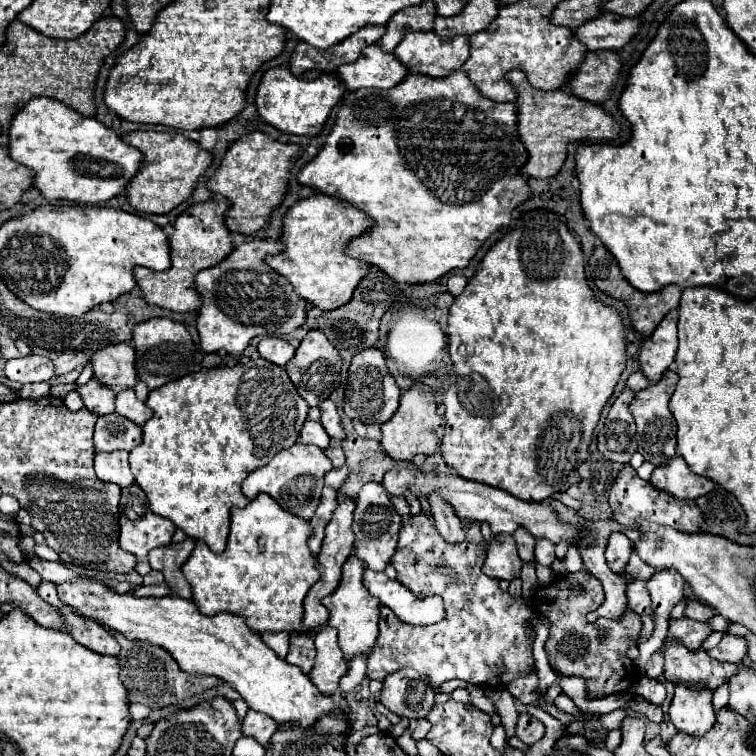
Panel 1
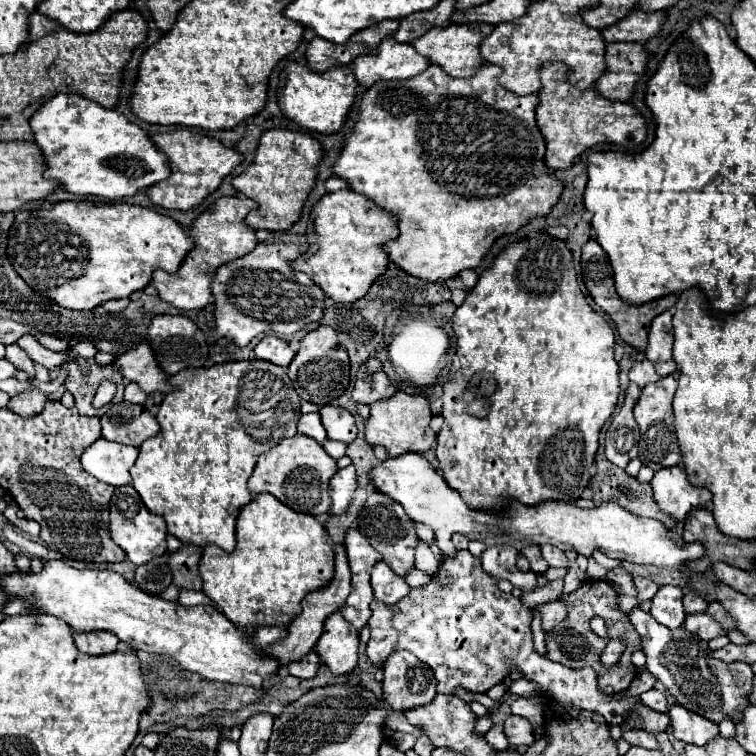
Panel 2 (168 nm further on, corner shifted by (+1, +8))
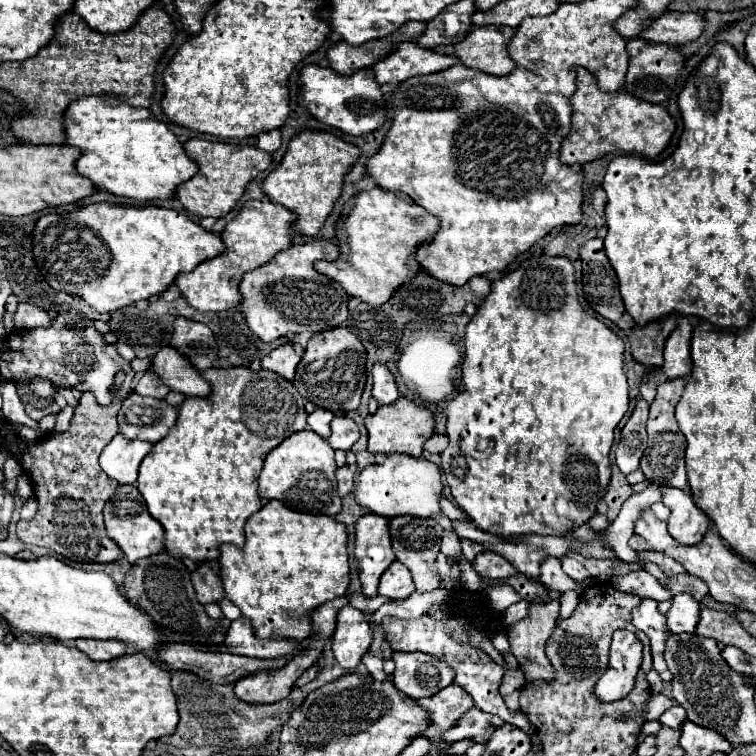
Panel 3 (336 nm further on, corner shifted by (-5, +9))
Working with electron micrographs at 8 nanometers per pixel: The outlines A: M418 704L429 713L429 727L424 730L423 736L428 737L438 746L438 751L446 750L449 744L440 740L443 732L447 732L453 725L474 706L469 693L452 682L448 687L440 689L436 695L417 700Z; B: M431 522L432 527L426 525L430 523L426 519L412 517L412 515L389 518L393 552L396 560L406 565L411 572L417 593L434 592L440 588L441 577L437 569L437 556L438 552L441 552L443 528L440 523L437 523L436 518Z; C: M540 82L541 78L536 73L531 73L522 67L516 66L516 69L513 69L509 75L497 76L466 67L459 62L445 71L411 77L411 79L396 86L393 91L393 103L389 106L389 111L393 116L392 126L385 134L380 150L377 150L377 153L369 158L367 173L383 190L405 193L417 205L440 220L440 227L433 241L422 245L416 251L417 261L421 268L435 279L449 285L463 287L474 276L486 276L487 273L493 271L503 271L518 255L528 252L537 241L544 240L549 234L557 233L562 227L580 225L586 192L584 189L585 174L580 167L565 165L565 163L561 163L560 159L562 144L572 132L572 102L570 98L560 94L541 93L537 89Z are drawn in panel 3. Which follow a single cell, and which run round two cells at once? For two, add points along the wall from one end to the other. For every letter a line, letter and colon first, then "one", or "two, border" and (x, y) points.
A: one
B: one
C: one

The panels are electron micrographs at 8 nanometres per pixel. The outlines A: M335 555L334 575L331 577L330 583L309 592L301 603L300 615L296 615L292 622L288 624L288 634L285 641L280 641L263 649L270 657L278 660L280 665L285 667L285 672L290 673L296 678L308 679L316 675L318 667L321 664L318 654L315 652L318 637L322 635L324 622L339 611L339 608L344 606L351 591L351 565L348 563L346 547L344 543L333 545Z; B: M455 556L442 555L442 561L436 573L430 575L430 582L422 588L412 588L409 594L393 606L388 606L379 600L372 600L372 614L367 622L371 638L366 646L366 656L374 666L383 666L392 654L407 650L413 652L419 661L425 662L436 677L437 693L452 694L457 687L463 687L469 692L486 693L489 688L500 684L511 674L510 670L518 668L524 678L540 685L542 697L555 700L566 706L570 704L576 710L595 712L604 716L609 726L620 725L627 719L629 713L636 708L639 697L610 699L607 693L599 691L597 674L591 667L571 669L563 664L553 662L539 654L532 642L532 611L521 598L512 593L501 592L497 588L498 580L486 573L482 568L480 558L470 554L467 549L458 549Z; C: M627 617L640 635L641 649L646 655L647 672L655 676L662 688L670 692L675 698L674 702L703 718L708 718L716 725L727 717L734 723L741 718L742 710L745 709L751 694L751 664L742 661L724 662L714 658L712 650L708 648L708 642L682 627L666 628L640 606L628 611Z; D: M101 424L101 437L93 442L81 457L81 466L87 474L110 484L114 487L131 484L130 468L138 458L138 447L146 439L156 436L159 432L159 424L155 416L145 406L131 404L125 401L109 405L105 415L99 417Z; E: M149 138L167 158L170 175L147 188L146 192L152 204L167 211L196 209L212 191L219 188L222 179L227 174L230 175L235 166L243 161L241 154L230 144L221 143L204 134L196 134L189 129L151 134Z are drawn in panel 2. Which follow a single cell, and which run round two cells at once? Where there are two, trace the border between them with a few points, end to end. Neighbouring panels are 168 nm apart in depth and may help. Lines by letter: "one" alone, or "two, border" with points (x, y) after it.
A: two, border (314, 649), (312, 648), (304, 656), (297, 660), (292, 660), (284, 666)
B: one
C: one
D: two, border (101, 437), (119, 442), (137, 447)
E: one

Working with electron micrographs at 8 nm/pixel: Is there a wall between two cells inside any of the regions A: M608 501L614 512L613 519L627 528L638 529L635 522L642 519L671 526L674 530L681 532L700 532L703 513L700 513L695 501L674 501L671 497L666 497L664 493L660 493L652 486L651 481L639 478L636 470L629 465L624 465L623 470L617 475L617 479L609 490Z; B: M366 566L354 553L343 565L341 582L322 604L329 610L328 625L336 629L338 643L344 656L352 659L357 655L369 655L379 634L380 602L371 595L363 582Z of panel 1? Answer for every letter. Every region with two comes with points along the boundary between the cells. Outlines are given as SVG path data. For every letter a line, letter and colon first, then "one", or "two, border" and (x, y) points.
A: one
B: one

